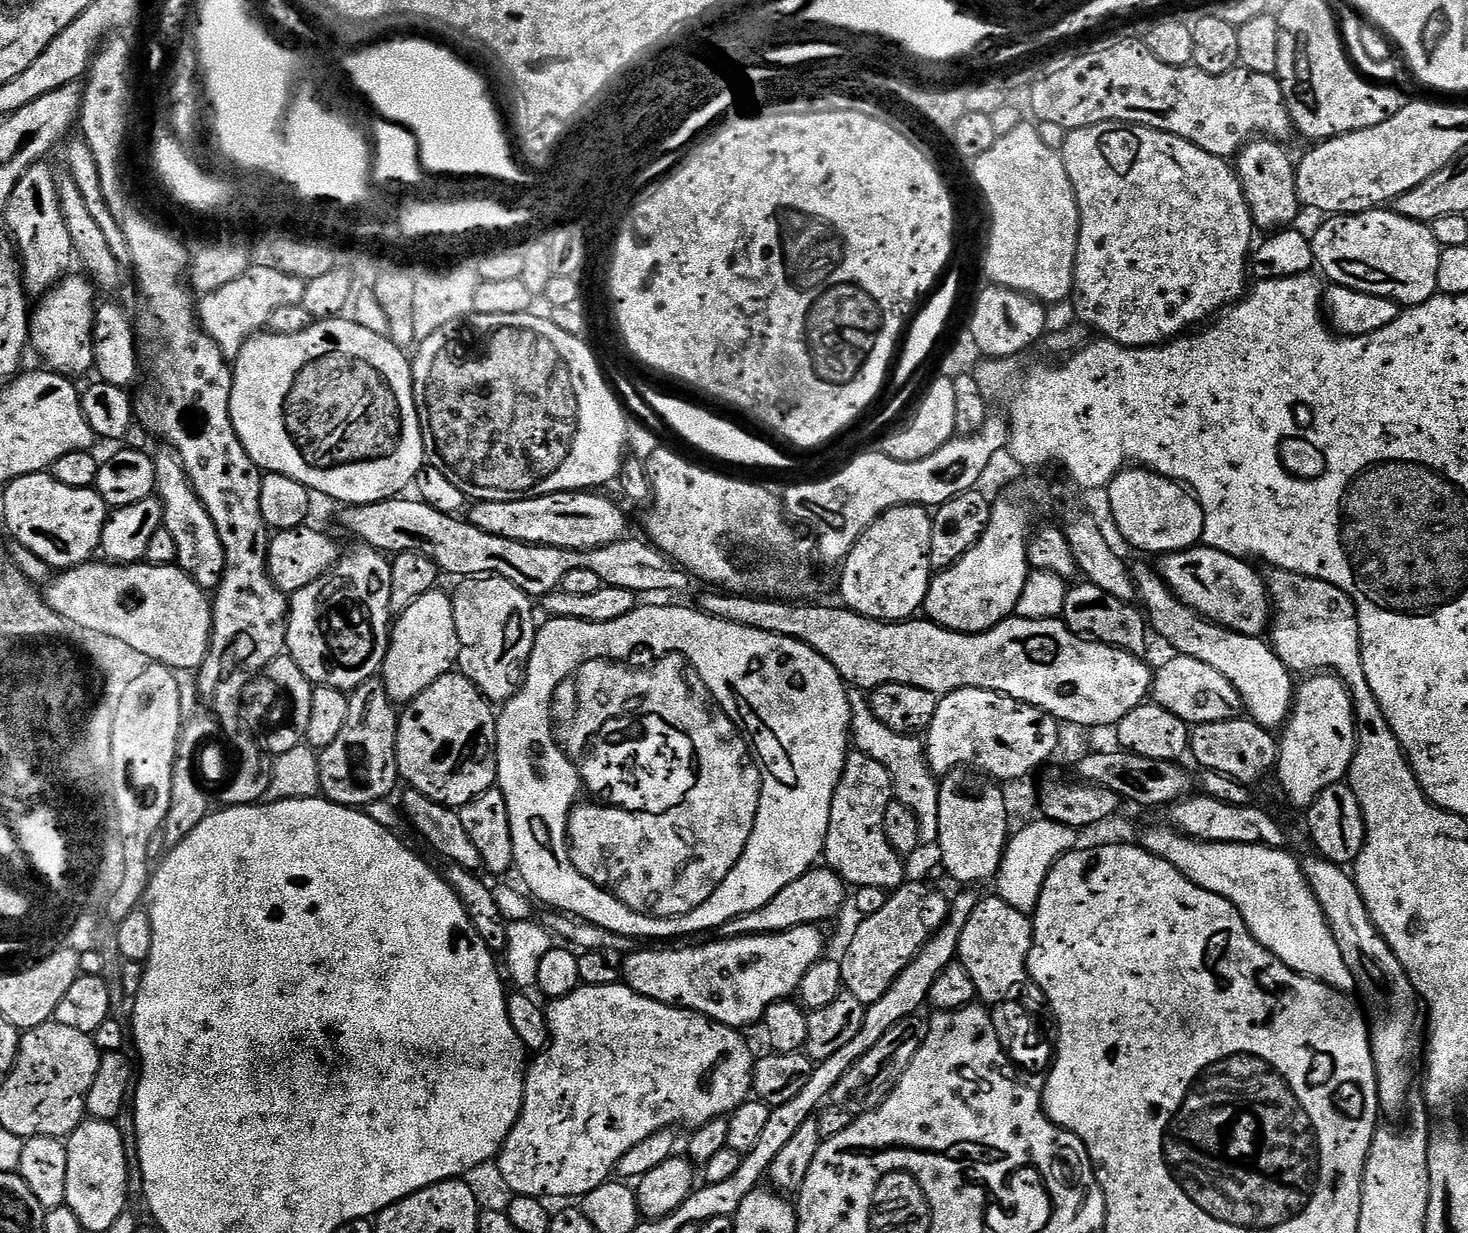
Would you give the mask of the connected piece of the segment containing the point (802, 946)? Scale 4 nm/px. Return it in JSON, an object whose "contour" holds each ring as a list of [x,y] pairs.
{"contour":[[[815,924],[798,926],[785,932],[771,932],[768,936],[736,936],[732,940],[716,938],[713,944],[696,944],[693,948],[672,948],[676,946],[648,946],[645,952],[633,950],[623,957],[622,960],[622,980],[629,988],[632,988],[638,995],[645,996],[651,1000],[657,1000],[659,1004],[671,1004],[673,1008],[687,1008],[690,1012],[700,1012],[703,1016],[708,1016],[711,1020],[716,1020],[719,1024],[725,1024],[737,1030],[747,1029],[747,1024],[763,1021],[766,1010],[771,1004],[777,1004],[779,1000],[787,1000],[795,997],[800,991],[800,984],[806,978],[810,966],[814,966],[825,955],[824,936],[821,929]]]}

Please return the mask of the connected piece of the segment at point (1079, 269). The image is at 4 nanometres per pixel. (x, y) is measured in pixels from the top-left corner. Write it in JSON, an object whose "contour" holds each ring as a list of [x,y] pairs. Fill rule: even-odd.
{"contour":[[[1109,122],[1098,126],[1073,128],[1062,149],[1066,174],[1073,184],[1076,201],[1080,207],[1080,237],[1076,251],[1075,289],[1076,312],[1085,320],[1089,329],[1097,328],[1101,337],[1112,340],[1124,348],[1155,348],[1169,340],[1185,335],[1189,330],[1211,321],[1225,308],[1245,295],[1250,284],[1250,253],[1254,248],[1252,212],[1244,197],[1240,178],[1235,167],[1227,159],[1210,154],[1189,140],[1178,138],[1169,132],[1159,132],[1141,124]]]}

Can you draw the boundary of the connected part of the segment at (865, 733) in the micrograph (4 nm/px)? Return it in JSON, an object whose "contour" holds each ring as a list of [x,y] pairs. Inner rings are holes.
{"contour":[[[853,689],[849,693],[849,700],[852,708],[850,738],[855,749],[886,766],[887,772],[892,776],[893,795],[899,803],[906,805],[916,815],[921,843],[926,846],[937,843],[939,789],[935,773],[928,766],[923,741],[910,734],[896,733],[880,722],[872,710],[869,695],[863,689]]]}

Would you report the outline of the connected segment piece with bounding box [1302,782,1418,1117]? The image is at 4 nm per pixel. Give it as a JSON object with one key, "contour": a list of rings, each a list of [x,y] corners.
{"contour":[[[1341,782],[1322,790],[1318,798],[1307,809],[1308,832],[1316,848],[1328,860],[1320,856],[1303,857],[1302,871],[1308,879],[1310,890],[1328,920],[1330,930],[1346,958],[1346,964],[1354,974],[1358,992],[1376,1008],[1370,1020],[1372,1061],[1376,1071],[1376,1085],[1380,1110],[1385,1117],[1396,1116],[1400,1107],[1408,1100],[1408,1087],[1412,1084],[1412,1027],[1416,1024],[1418,997],[1408,977],[1408,971],[1398,962],[1394,950],[1382,938],[1366,910],[1366,902],[1358,890],[1353,873],[1336,864],[1355,865],[1364,845],[1364,815],[1358,798]]]}

